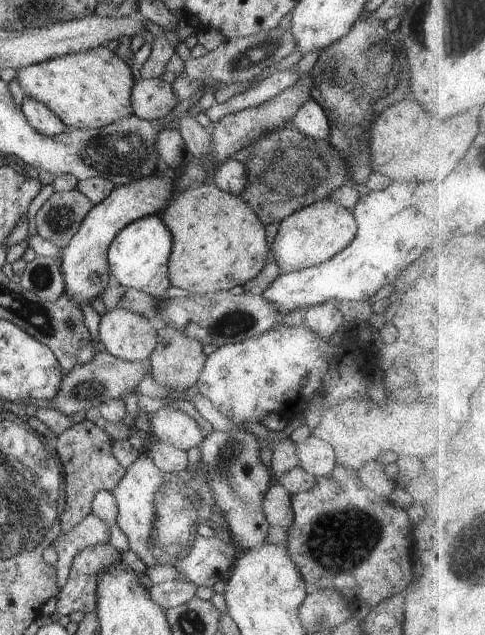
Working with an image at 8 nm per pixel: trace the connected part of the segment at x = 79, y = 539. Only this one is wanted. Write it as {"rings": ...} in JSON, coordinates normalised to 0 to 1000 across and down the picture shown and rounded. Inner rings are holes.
{"rings":[[[188,808],[173,814],[151,836],[138,843],[126,843],[113,852],[120,871],[118,887],[111,890],[115,899],[115,920],[128,926],[138,917],[148,891],[151,879],[163,868],[196,857],[227,855],[227,827],[208,820],[196,809]]]}

